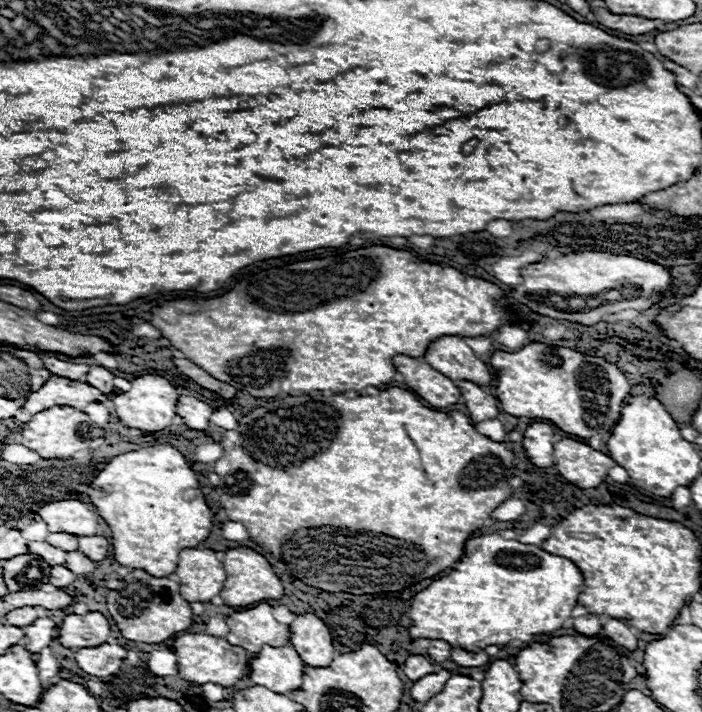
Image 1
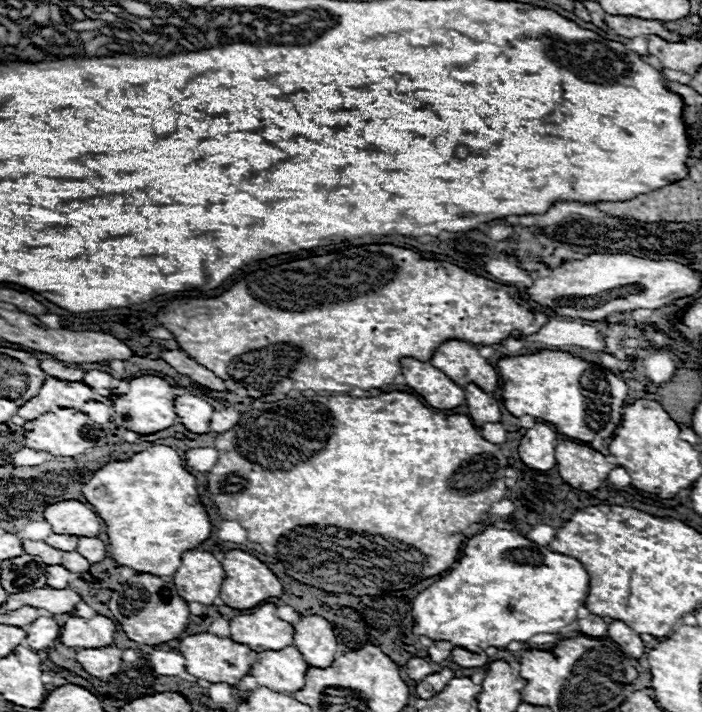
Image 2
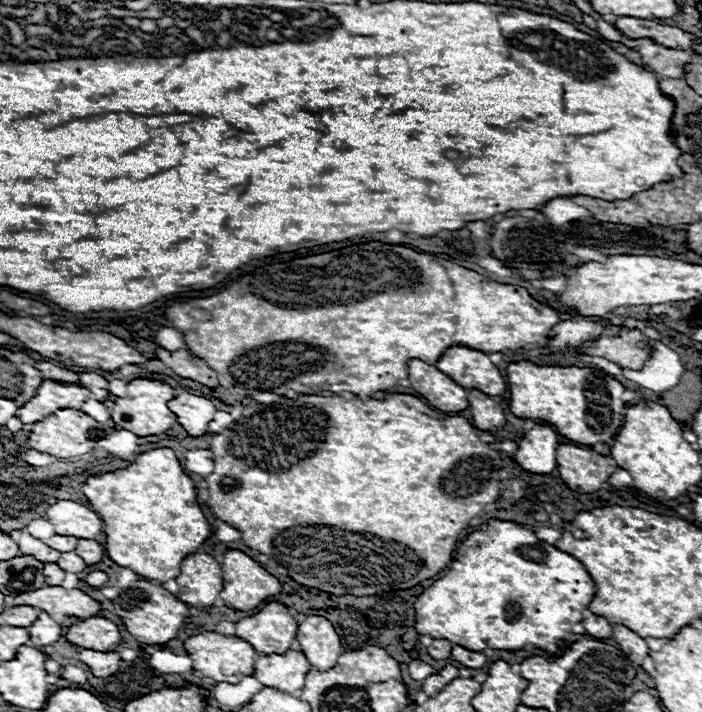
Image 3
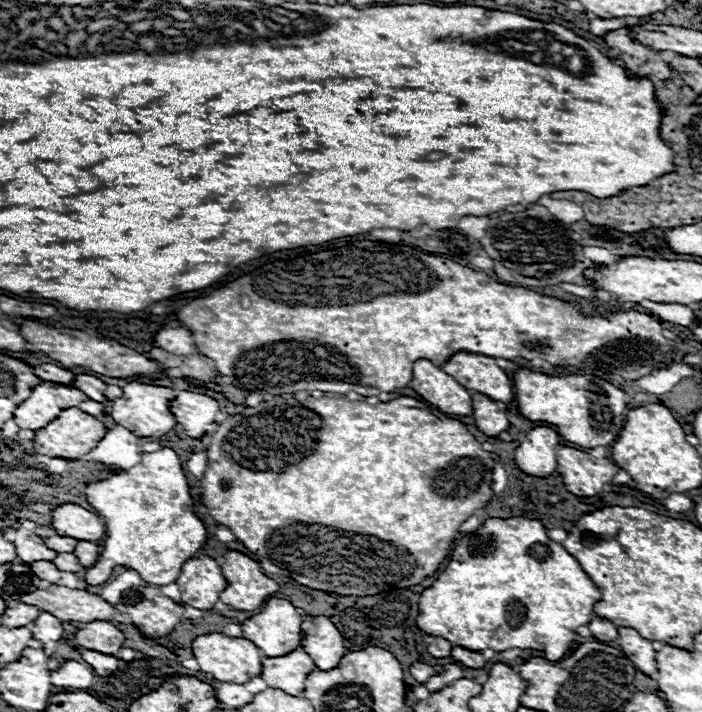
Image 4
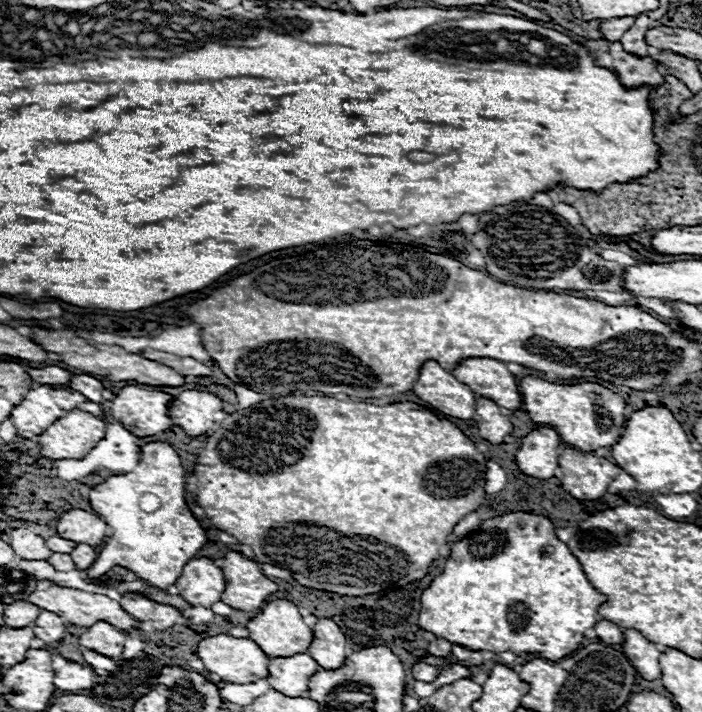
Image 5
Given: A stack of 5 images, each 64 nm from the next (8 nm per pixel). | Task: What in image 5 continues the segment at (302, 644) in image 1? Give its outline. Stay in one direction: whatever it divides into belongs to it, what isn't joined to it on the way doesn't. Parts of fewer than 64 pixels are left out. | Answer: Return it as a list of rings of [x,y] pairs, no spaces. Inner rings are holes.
[[[322,618],[314,626],[314,640],[308,652],[324,670],[338,670],[346,662],[346,636],[334,620]]]

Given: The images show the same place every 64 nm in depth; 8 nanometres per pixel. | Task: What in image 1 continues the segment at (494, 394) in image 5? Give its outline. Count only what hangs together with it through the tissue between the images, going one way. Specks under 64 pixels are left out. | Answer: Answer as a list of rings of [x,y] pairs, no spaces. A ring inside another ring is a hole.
[[[442,336],[426,350],[424,360],[438,368],[438,372],[450,376],[450,380],[470,380],[478,386],[488,386],[492,374],[488,366],[474,354],[474,350],[460,336]]]

